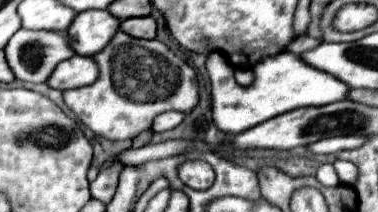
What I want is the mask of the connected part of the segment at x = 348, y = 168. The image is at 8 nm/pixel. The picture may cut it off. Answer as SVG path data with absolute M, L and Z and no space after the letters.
M335 160L333 166L335 166L337 174L339 174L339 182L341 182L343 186L353 188L355 182L357 182L357 176L359 176L357 166L355 166L353 162L343 162L343 160Z

